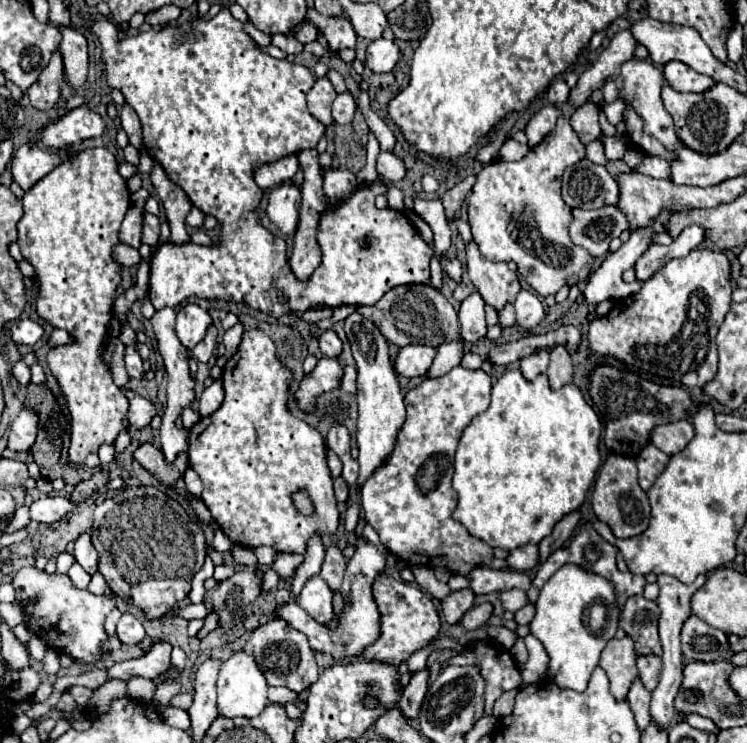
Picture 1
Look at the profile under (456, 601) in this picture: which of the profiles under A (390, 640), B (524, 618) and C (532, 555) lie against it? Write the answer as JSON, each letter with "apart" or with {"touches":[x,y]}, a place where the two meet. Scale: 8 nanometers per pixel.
{"A":{"touches":[440,612]},"B":"apart","C":"apart"}

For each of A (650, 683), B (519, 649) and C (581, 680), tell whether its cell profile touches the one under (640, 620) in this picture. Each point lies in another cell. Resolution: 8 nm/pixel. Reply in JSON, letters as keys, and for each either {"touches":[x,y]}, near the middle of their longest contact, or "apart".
{"A":{"touches":[650,654]},"B":"apart","C":{"touches":[619,616]}}

